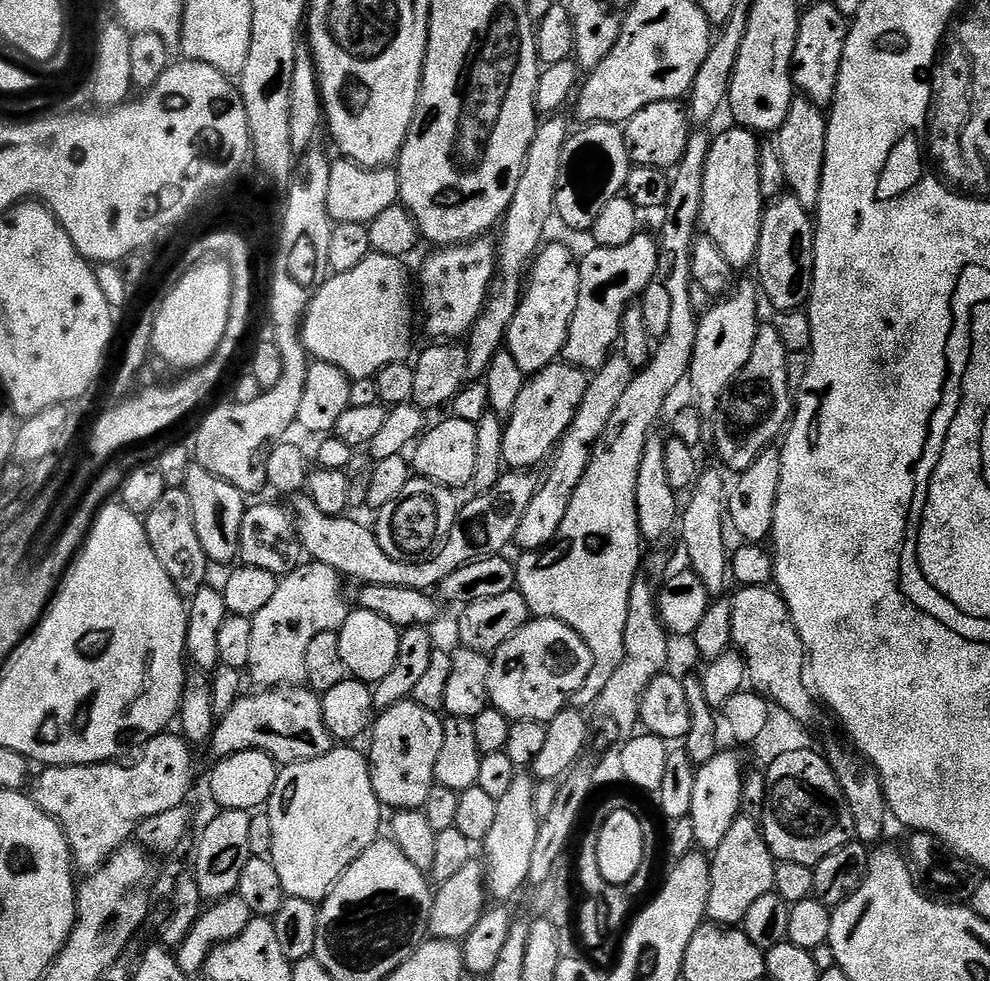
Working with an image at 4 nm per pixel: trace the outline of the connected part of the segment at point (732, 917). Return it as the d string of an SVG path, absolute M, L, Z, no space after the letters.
M741 814L734 826L722 838L722 846L711 853L712 877L710 878L710 898L707 919L725 926L743 925L750 906L762 898L762 894L774 889L774 874L777 859L764 837L763 827L755 819Z

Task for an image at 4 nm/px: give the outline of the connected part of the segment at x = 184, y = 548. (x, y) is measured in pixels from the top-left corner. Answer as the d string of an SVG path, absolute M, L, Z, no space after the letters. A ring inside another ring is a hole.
M165 487L162 498L143 517L146 538L150 542L150 550L158 554L158 562L170 574L170 582L180 591L181 596L190 598L198 594L209 583L208 568L210 561L206 550L202 550L202 541L198 538L198 530L194 526L194 509L190 507L190 494L184 487Z

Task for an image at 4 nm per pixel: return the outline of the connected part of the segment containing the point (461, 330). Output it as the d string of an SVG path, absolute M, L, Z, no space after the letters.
M488 238L470 240L467 244L450 244L435 249L433 256L424 260L420 268L418 304L424 307L424 324L432 338L464 338L472 331L474 322L480 317L484 303L488 300L488 287L496 276L496 244Z

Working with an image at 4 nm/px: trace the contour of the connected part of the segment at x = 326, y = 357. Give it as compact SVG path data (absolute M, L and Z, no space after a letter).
M373 252L371 256L362 258L354 270L346 270L329 275L323 286L316 291L316 297L310 302L308 312L304 316L304 322L300 325L300 336L304 339L304 348L313 361L321 360L330 366L338 366L352 380L361 380L362 378L374 378L382 370L382 366L390 366L399 360L407 361L408 351L412 348L412 304L414 308L414 288L408 285L408 272L404 269L405 261L398 256L387 256Z

